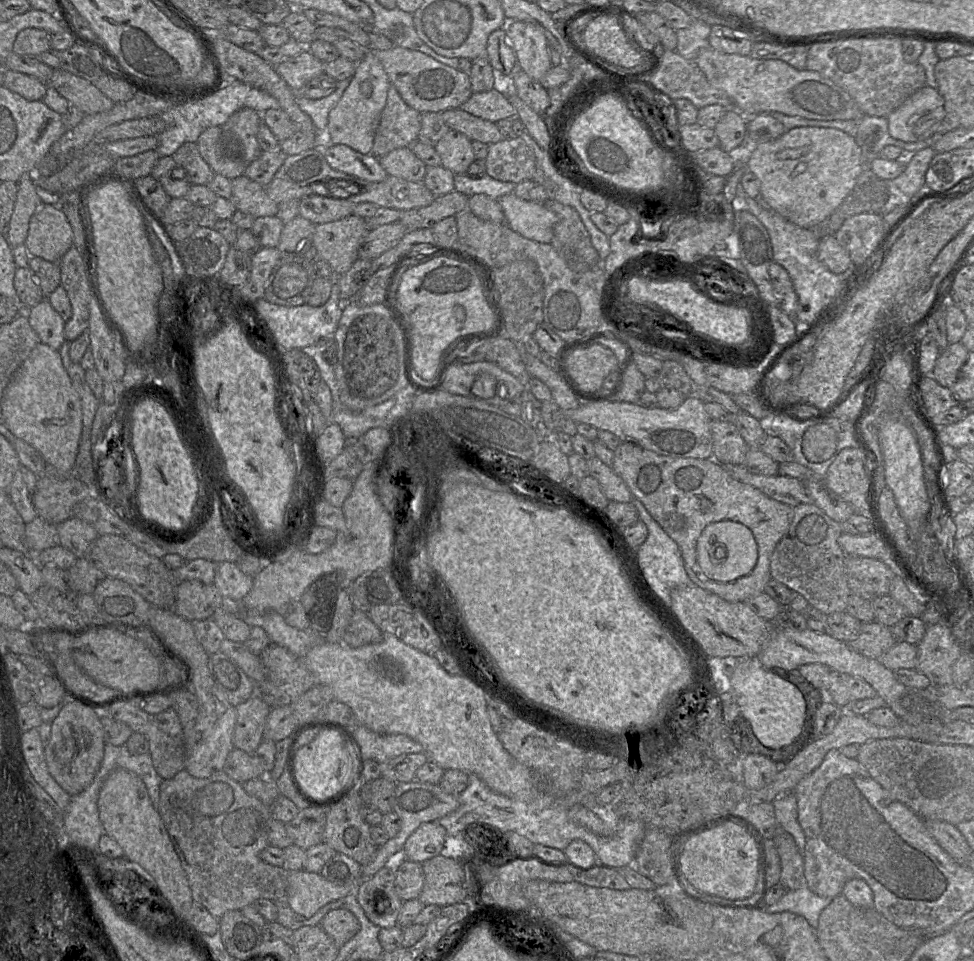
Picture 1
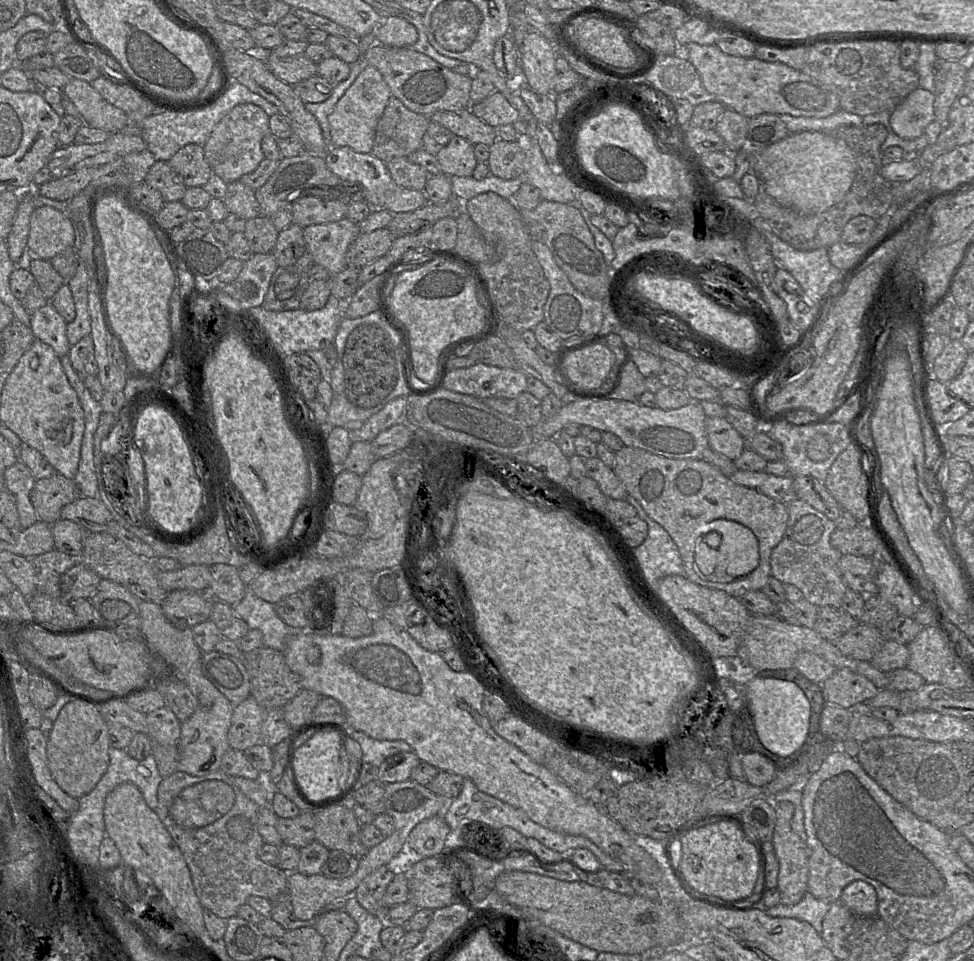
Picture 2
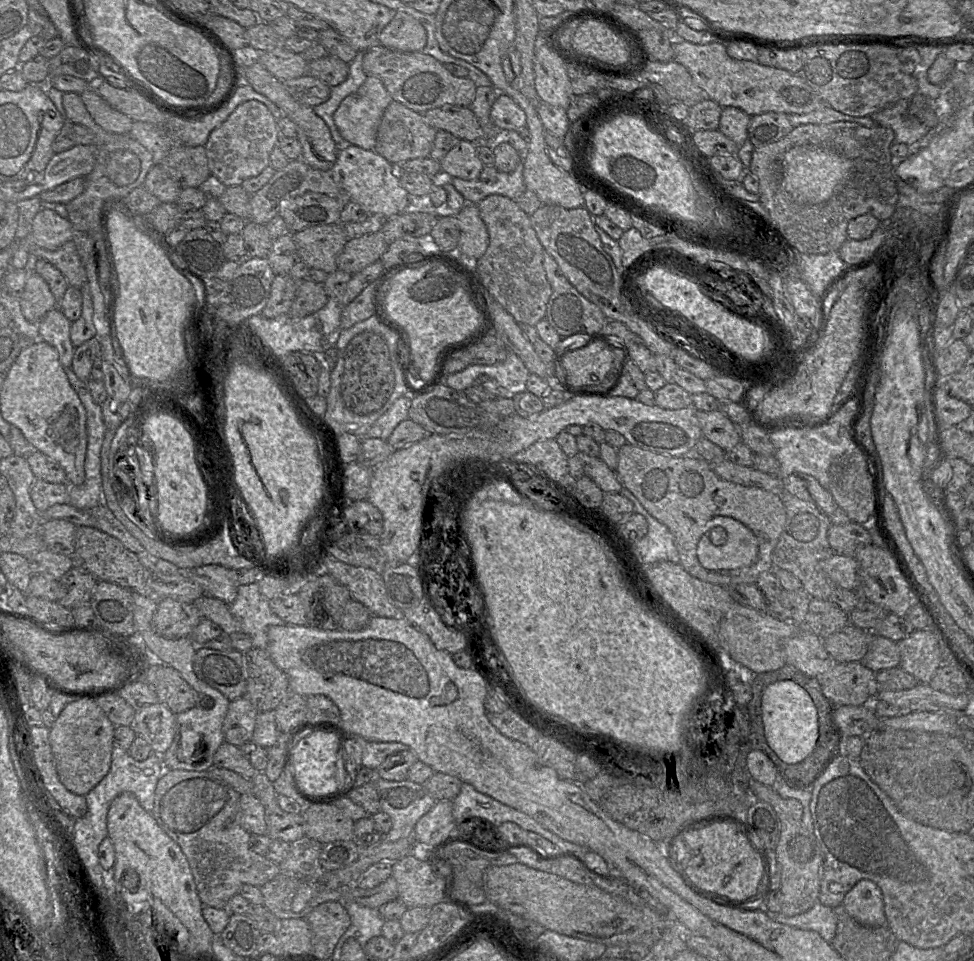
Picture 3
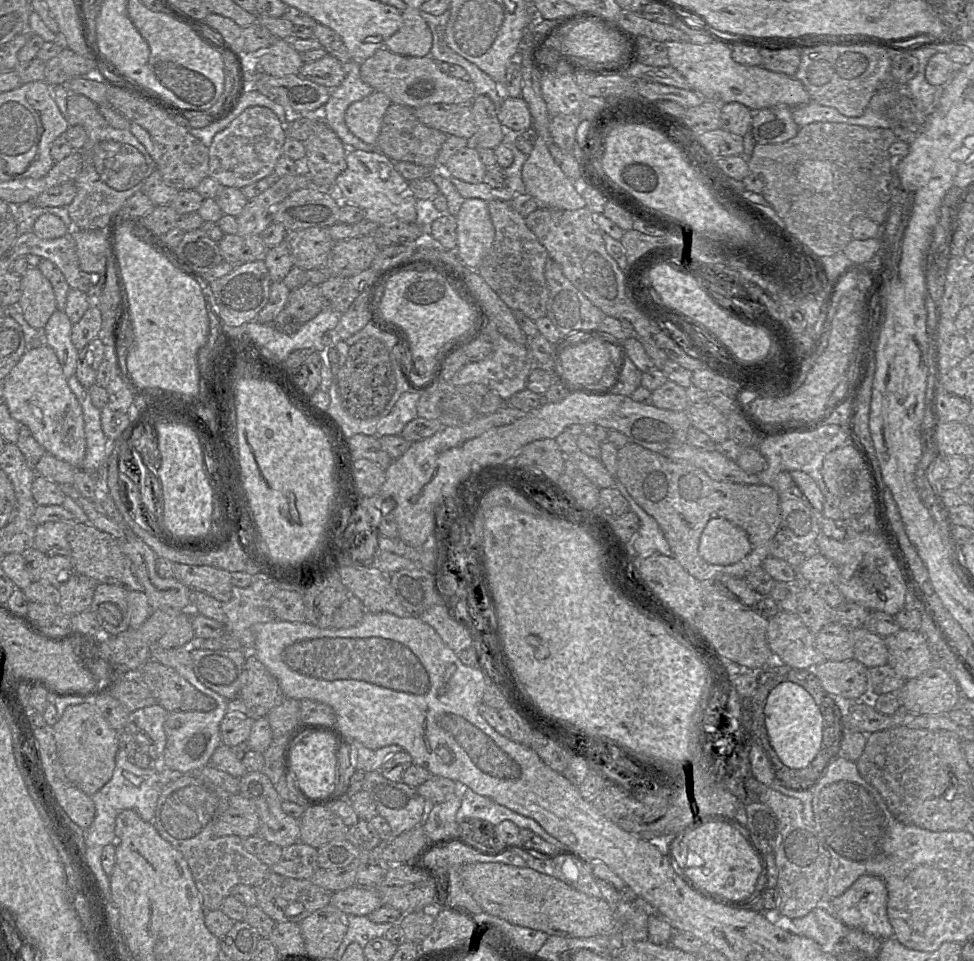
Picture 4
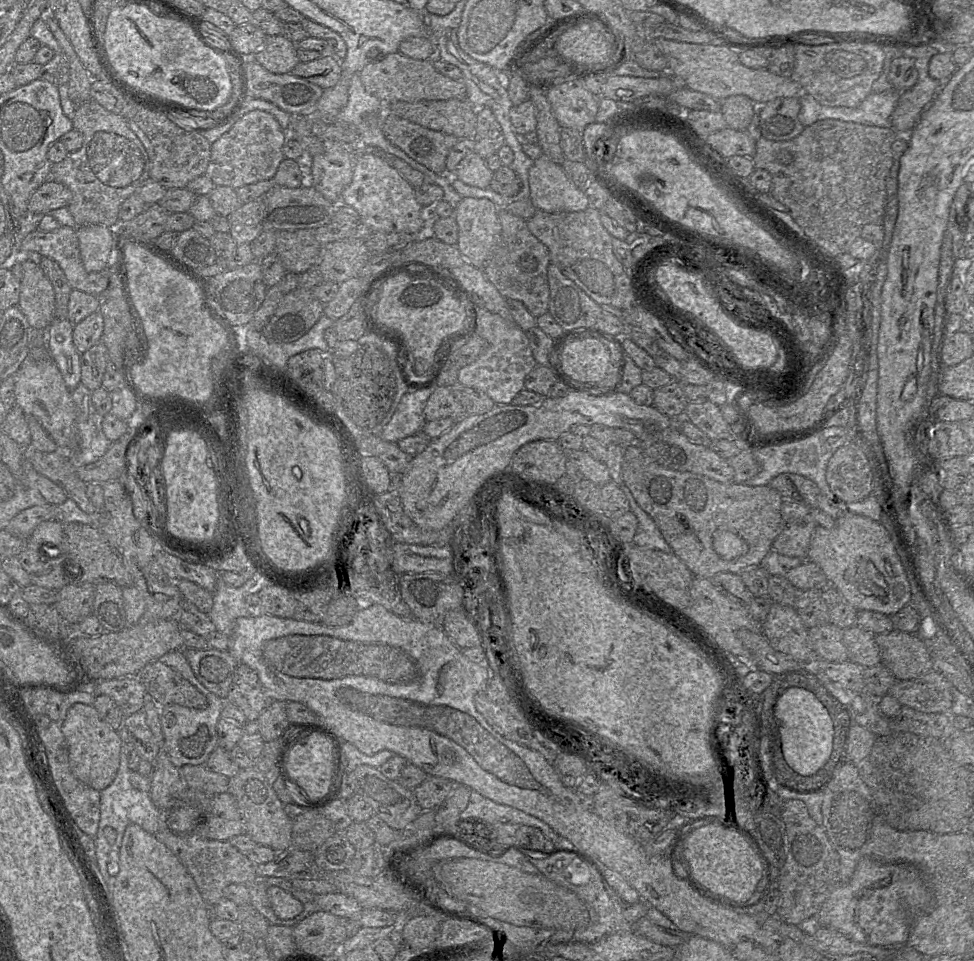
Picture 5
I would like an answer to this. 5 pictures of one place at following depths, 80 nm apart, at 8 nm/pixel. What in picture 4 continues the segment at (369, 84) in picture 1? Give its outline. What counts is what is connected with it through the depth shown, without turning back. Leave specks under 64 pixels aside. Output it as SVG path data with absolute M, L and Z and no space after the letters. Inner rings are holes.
M374 90L347 108L345 123L356 137L369 145L376 146L383 117L391 104L386 94Z

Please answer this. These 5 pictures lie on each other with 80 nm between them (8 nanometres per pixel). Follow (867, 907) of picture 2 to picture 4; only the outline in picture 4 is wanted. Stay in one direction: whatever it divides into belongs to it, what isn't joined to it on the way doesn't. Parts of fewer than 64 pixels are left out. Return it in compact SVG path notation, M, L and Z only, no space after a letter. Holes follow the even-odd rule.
M859 877L842 895L830 900L827 907L849 928L863 930L881 940L893 937L893 928L887 916L887 889L879 877Z

